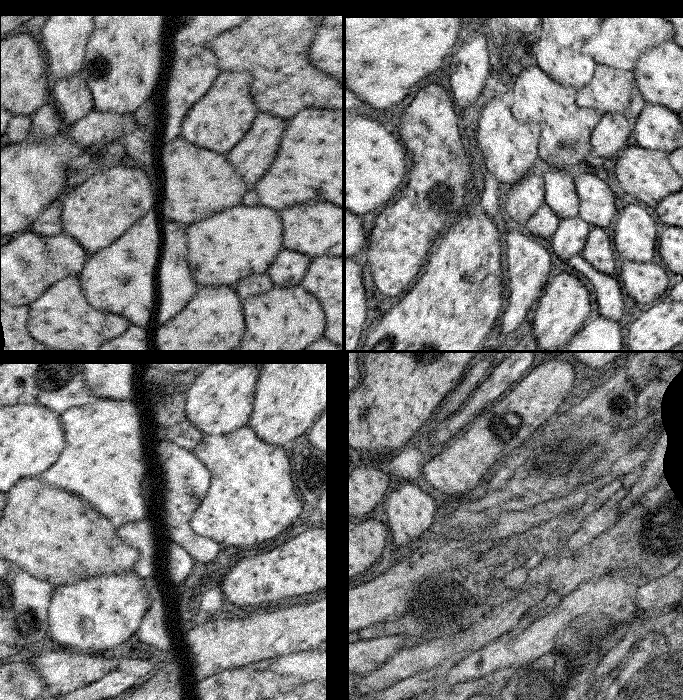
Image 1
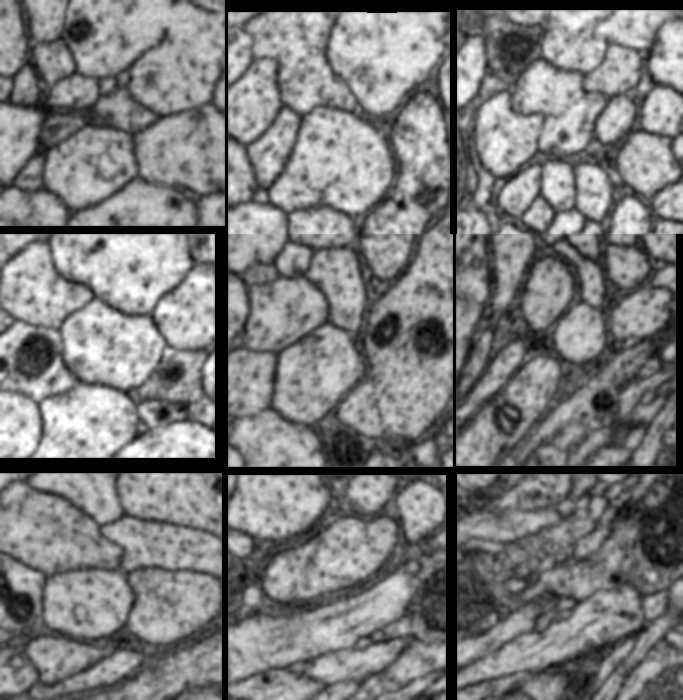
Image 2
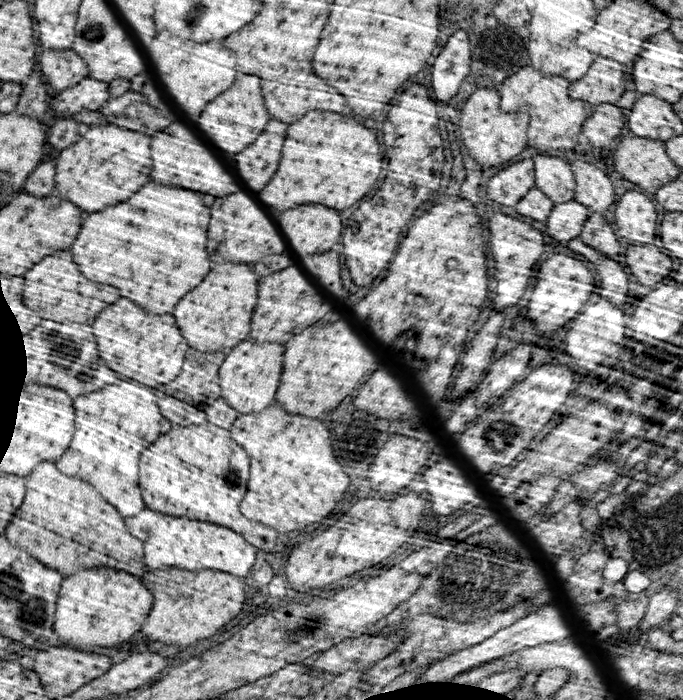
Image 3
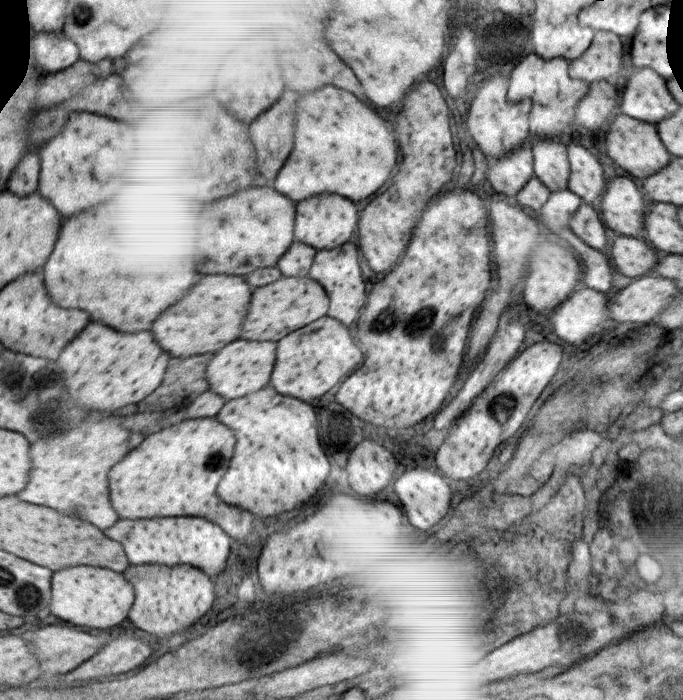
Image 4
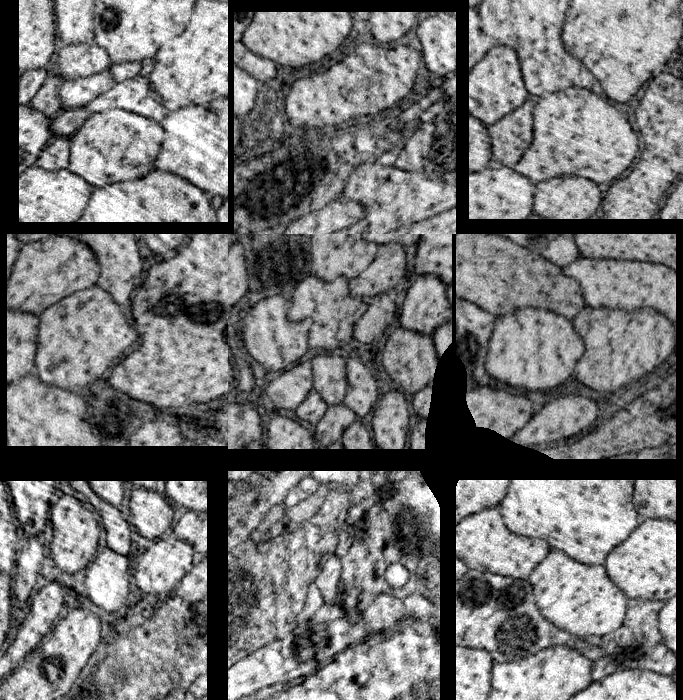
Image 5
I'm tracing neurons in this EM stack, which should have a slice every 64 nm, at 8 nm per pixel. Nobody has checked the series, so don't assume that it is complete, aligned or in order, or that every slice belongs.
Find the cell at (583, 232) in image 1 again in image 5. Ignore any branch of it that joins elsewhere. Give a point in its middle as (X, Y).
(338, 418)

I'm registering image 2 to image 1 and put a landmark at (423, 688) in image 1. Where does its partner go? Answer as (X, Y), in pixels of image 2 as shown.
(431, 687)

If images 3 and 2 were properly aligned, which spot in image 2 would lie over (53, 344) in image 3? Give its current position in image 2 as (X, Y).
(21, 347)

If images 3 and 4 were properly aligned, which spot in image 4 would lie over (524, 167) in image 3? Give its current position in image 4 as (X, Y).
(526, 158)

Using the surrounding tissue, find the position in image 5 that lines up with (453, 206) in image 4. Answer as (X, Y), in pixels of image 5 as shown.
(231, 421)

